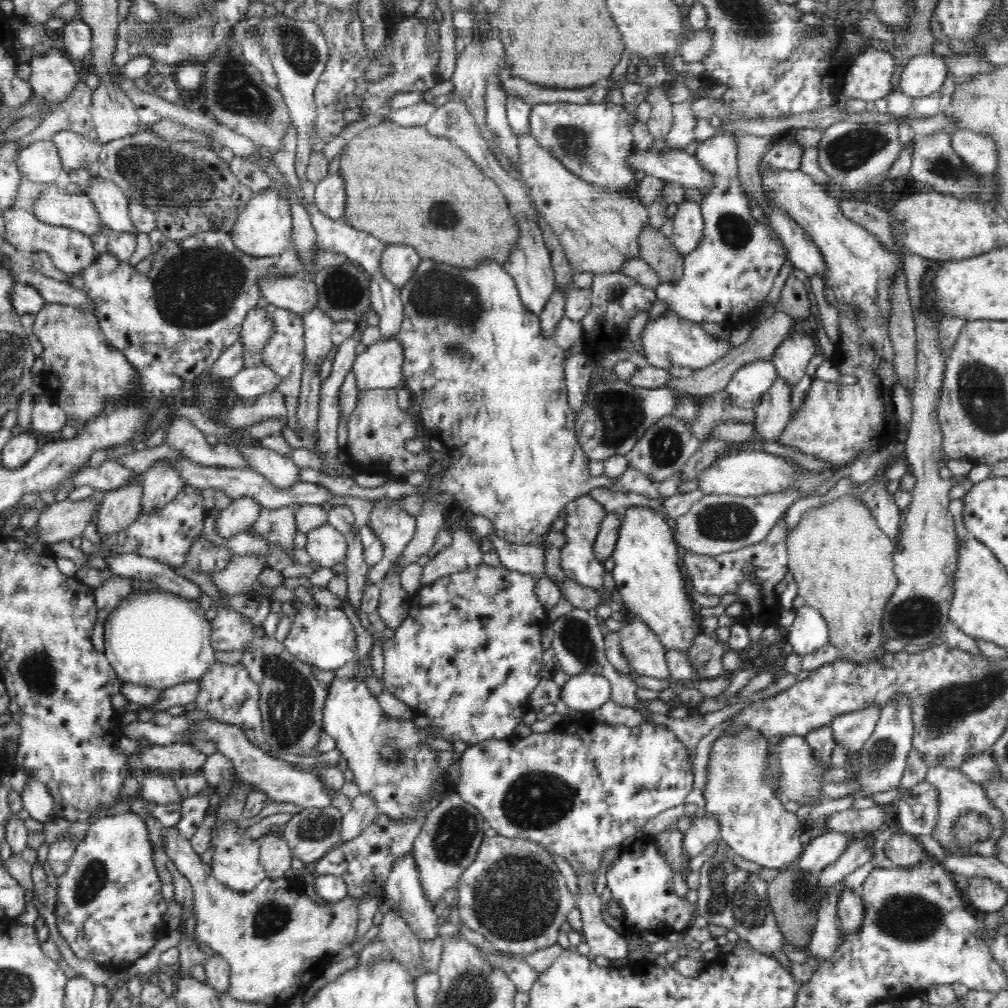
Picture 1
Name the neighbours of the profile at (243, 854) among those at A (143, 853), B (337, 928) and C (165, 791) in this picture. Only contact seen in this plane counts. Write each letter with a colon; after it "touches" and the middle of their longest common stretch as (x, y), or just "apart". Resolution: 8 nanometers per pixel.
A: apart
B: touches (232, 887)
C: apart

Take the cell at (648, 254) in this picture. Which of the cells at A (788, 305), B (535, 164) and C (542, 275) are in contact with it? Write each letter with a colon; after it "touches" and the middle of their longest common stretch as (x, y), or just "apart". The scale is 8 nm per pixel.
A: apart
B: touches (639, 242)
C: apart

